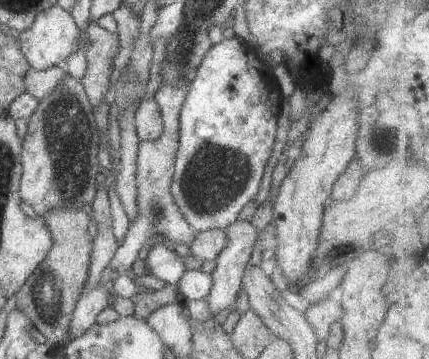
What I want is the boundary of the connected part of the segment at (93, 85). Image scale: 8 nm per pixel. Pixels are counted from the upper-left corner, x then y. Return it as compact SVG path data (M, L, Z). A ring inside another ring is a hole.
M97 19L86 28L86 35L84 56L87 60L87 70L80 82L94 111L106 100L105 95L109 80L111 80L109 68L111 60L119 52L119 39L115 34L100 27Z

